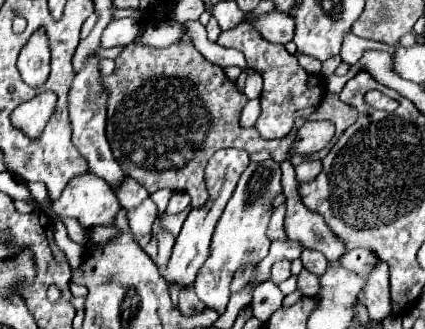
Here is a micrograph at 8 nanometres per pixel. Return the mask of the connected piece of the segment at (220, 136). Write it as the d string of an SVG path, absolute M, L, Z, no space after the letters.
M183 37L179 45L165 49L129 43L115 59L117 67L111 75L103 77L109 91L107 101L107 139L111 151L127 175L141 183L149 193L157 189L175 189L191 195L191 205L199 207L207 199L203 169L215 151L223 147L245 149L247 153L269 151L271 159L281 163L293 143L297 131L308 120L330 120L335 123L331 143L312 155L295 155L293 167L303 161L323 160L341 133L357 119L357 109L339 100L339 94L327 92L319 107L309 118L297 118L289 135L279 141L265 141L255 127L241 127L239 117L249 101L239 89L237 81L225 75L225 69L209 63L191 43Z

